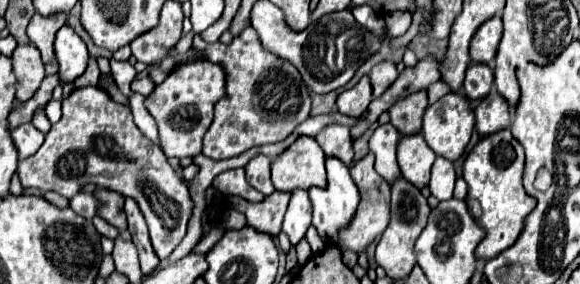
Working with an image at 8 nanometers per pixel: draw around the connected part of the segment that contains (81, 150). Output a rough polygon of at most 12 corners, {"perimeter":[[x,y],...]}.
{"perimeter":[[99,86],[63,100],[23,188],[133,198],[159,260],[187,232],[187,186]]}

